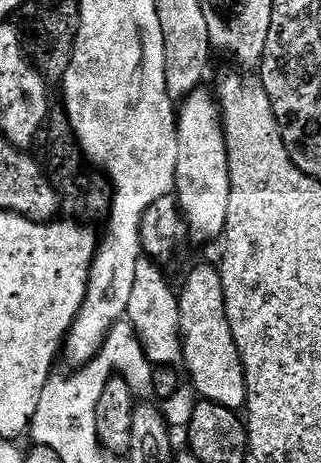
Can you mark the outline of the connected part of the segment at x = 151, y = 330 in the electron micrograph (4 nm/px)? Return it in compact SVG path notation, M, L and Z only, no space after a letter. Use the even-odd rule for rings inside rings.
M144 257L137 261L136 266L136 280L133 281L133 290L132 295L129 297L129 305L126 306L126 320L131 323L134 327L134 331L137 333L138 340L141 341L143 350L145 350L146 357L154 366L176 366L182 362L183 357L183 344L182 344L182 335L180 333L180 305L178 294L172 291L164 273L161 271L162 266L152 258Z

